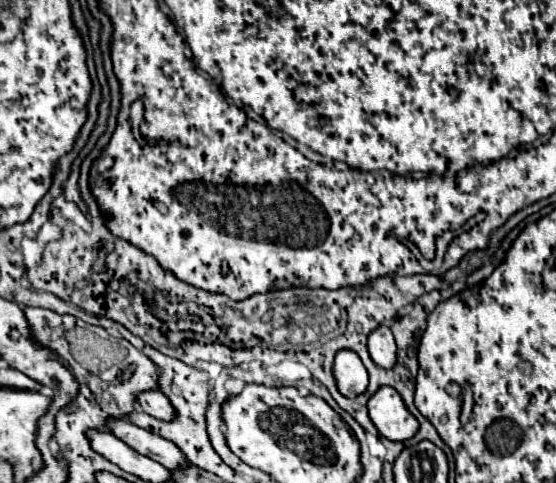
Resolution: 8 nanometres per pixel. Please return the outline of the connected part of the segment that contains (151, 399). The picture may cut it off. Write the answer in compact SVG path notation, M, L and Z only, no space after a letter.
M157 389L139 393L137 395L137 403L139 403L141 411L145 411L145 413L157 417L157 419L165 421L165 419L173 417L173 407L171 407L169 399L161 391L157 391Z

